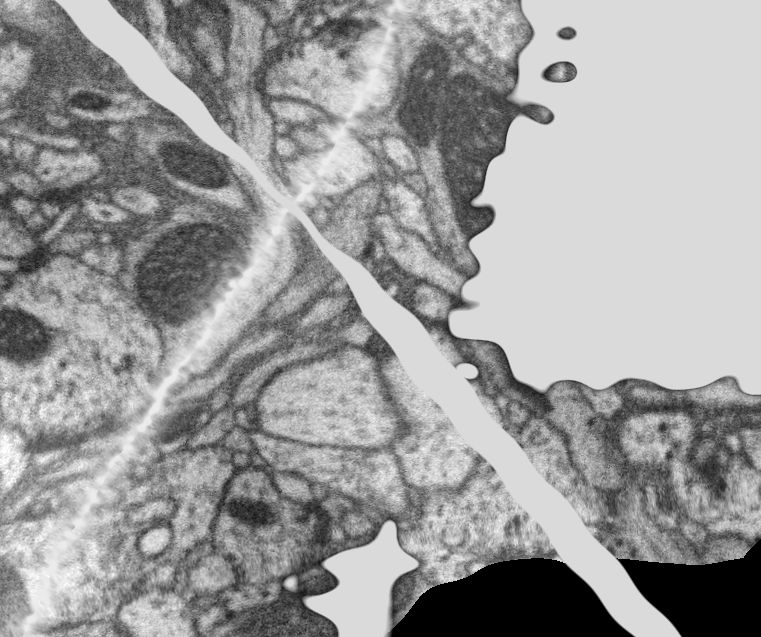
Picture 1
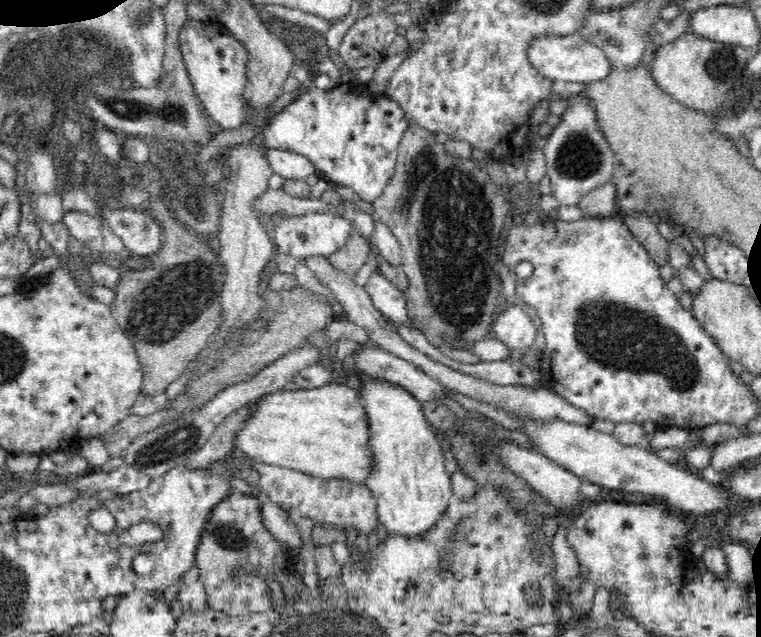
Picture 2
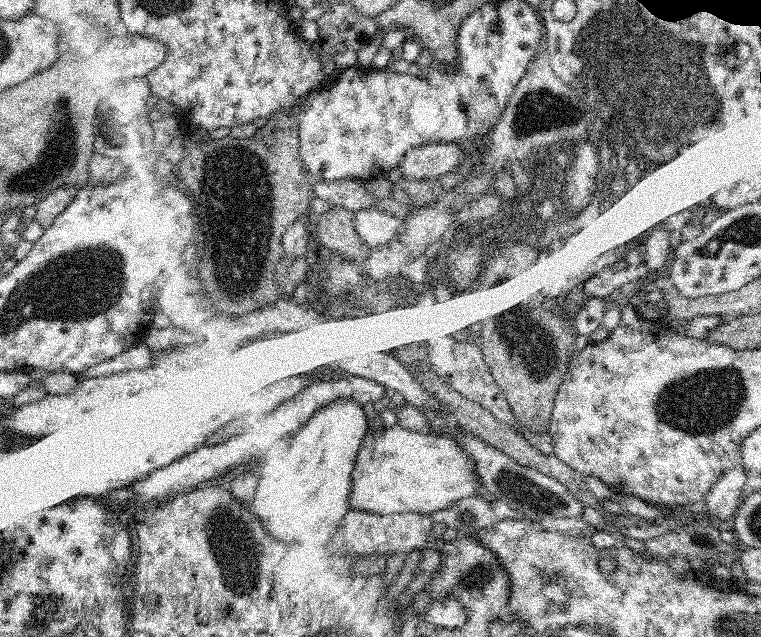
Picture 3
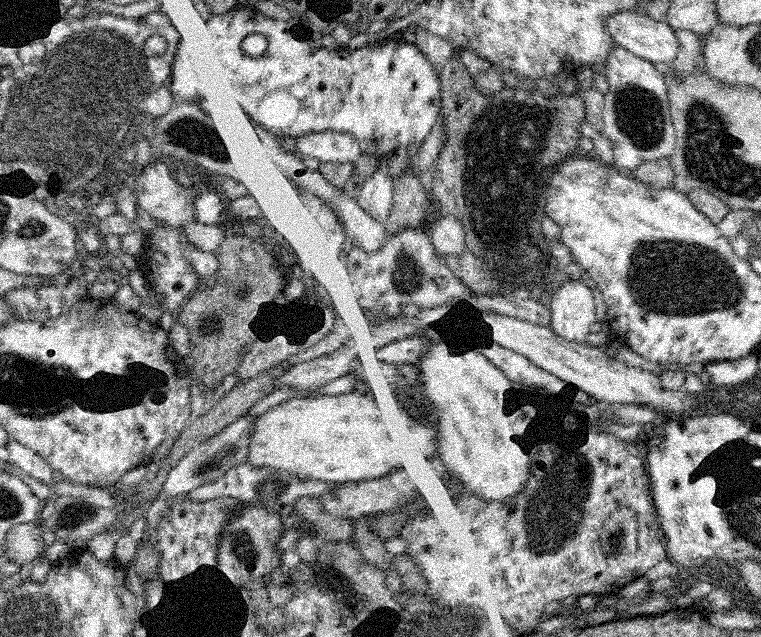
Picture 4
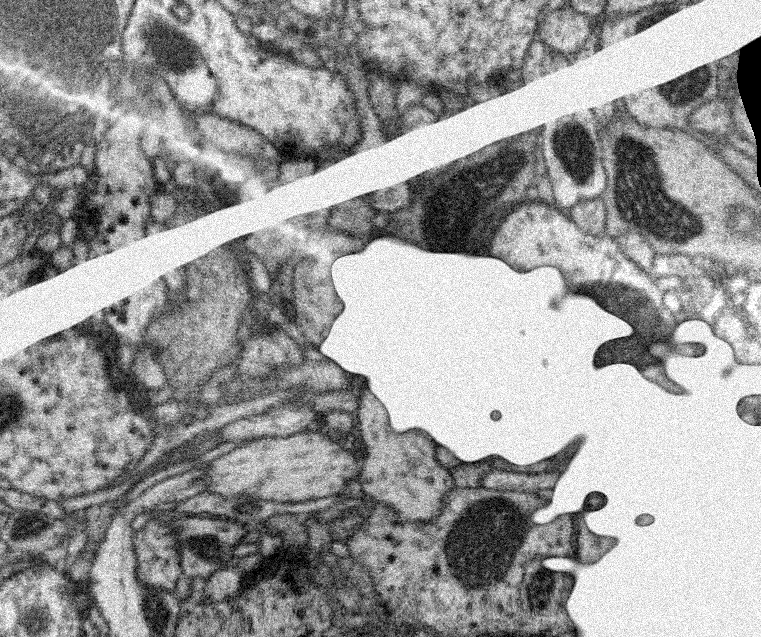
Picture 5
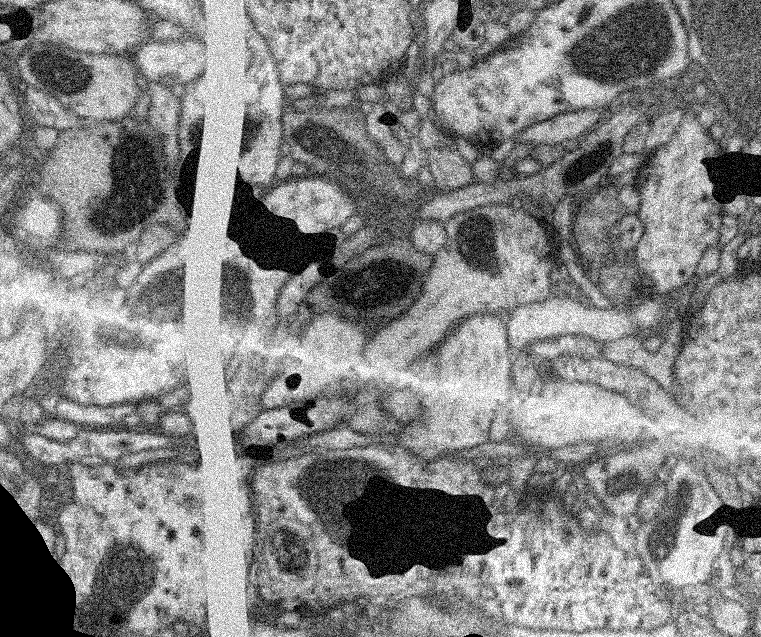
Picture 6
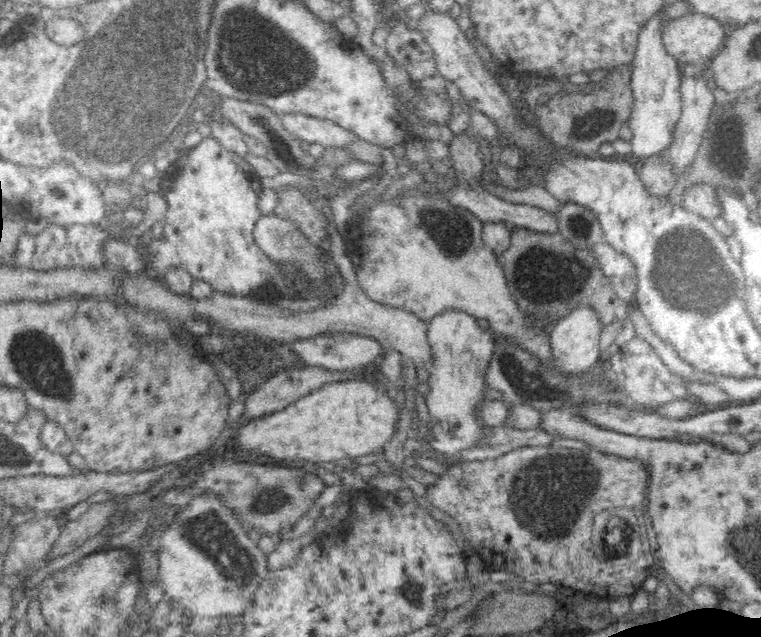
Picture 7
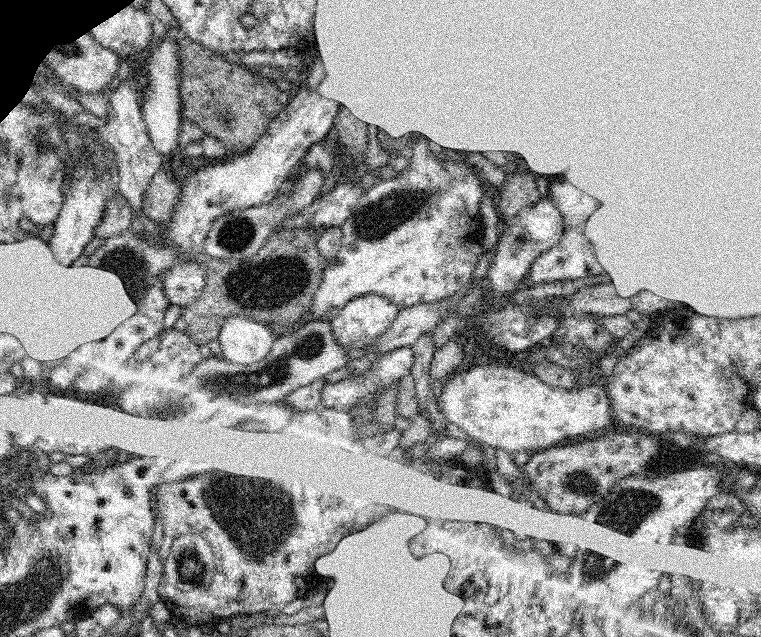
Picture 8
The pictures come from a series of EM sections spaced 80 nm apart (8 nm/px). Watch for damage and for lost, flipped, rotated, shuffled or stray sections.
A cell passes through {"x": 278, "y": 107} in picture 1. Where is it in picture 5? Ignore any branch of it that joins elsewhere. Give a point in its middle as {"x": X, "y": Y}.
{"x": 224, "y": 133}

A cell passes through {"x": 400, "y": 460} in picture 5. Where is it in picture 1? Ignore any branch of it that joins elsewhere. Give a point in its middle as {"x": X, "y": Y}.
{"x": 442, "y": 452}

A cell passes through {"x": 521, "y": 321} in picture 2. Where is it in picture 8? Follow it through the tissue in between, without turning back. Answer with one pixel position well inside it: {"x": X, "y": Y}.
{"x": 243, "y": 340}

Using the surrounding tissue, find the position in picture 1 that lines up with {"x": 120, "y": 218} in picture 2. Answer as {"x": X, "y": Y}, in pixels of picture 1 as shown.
{"x": 113, "y": 192}

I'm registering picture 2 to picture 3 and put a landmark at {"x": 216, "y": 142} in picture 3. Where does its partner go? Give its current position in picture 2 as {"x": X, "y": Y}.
{"x": 475, "y": 161}

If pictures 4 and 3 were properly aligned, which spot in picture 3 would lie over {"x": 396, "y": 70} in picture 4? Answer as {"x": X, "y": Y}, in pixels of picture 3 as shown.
{"x": 351, "y": 110}

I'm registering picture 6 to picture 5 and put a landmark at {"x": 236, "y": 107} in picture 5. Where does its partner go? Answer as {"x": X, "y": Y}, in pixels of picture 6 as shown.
{"x": 534, "y": 107}

